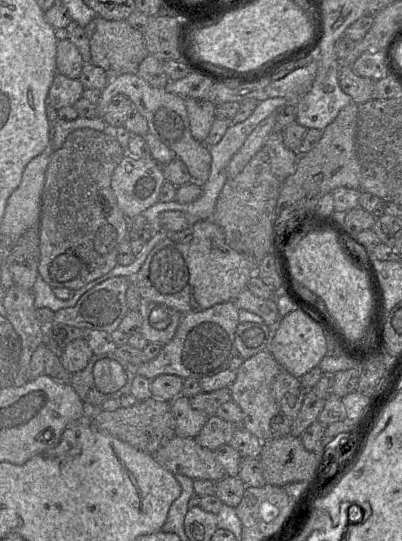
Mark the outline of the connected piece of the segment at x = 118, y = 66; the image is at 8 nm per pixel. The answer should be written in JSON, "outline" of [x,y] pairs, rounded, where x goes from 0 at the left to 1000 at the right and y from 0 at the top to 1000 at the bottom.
{"outline":[[[239,30],[206,52],[221,76],[224,115],[271,140],[338,137],[353,111],[371,102],[356,59],[328,52],[313,37],[264,37]]]}

